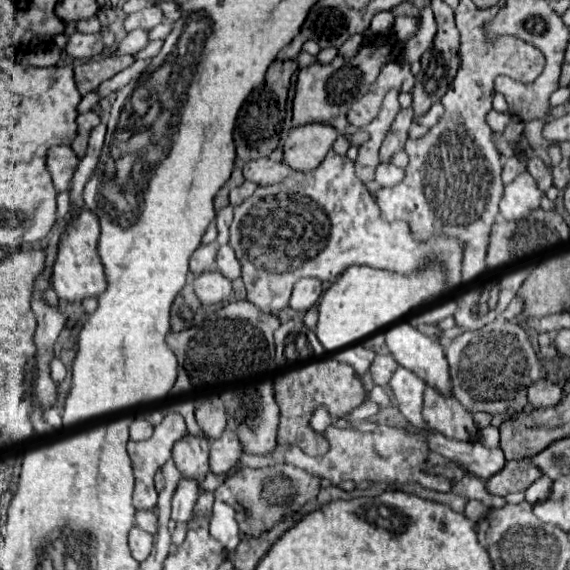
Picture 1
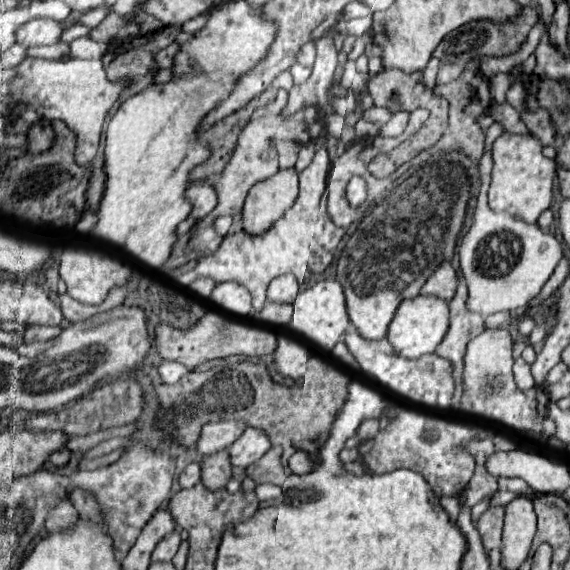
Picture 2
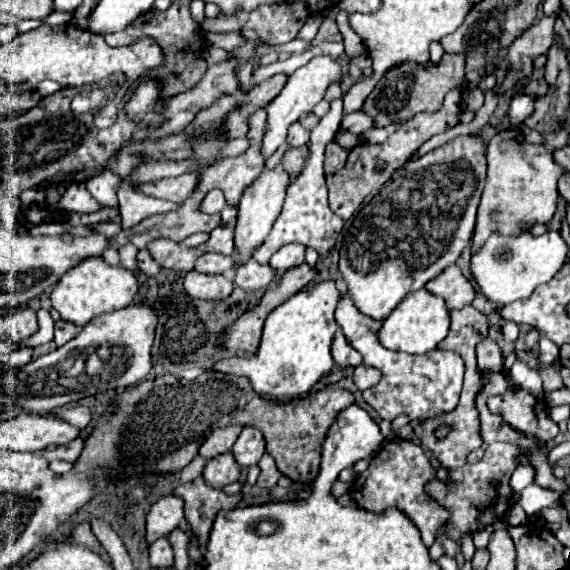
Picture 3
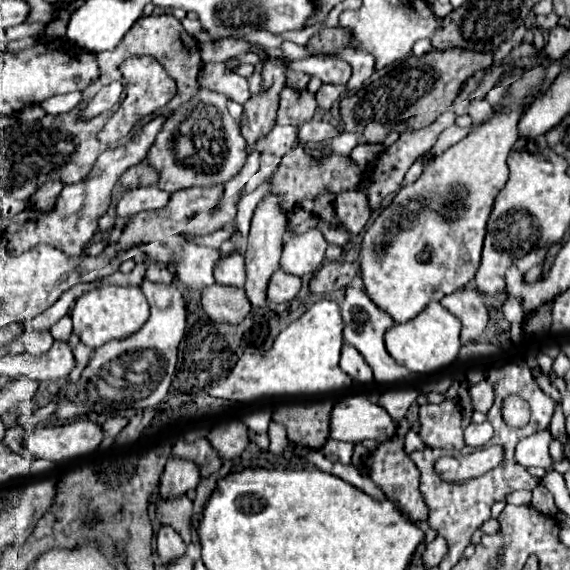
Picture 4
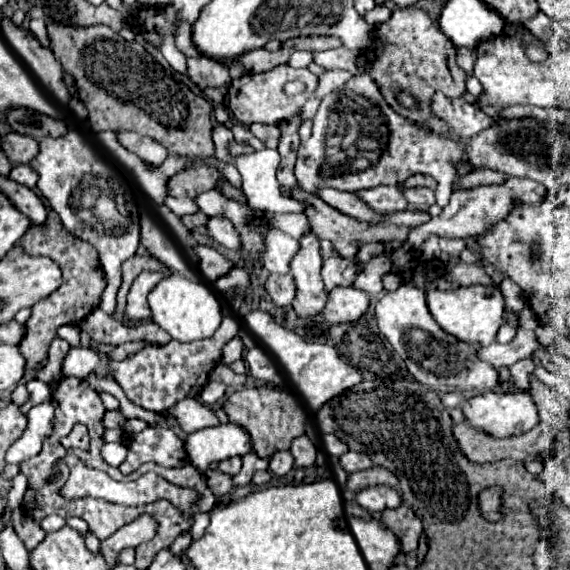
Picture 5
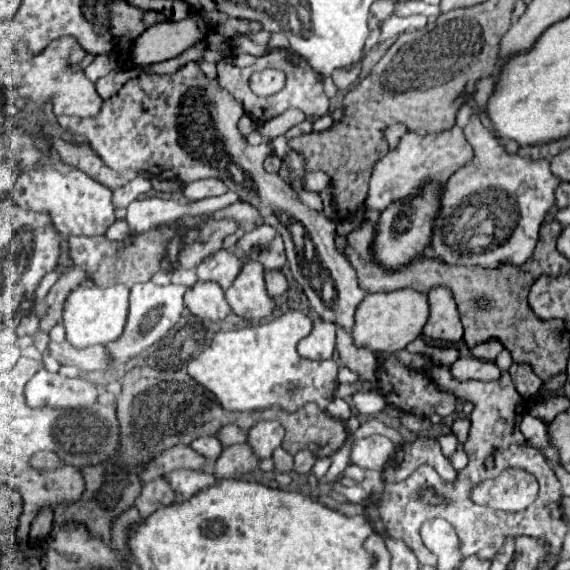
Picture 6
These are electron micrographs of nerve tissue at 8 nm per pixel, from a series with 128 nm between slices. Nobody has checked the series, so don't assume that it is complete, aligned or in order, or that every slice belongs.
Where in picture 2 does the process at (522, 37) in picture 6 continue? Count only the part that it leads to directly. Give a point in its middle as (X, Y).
(413, 232)

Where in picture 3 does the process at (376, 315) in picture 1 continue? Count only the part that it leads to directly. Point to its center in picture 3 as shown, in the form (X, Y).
(295, 354)

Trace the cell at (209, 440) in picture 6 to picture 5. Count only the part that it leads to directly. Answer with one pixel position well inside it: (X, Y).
(351, 462)

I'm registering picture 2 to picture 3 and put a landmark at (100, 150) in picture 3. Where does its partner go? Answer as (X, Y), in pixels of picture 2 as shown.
(88, 188)

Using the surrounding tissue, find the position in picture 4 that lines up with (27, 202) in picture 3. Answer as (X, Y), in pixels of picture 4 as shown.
(19, 217)

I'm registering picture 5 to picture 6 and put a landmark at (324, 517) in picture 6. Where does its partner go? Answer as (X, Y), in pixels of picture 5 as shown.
(258, 509)

